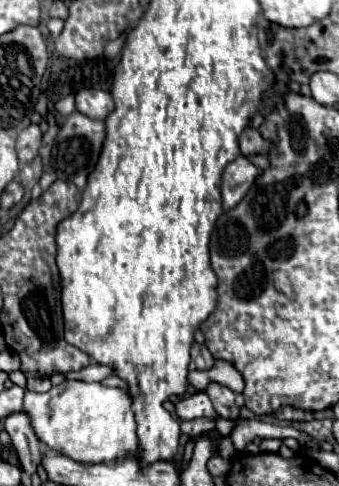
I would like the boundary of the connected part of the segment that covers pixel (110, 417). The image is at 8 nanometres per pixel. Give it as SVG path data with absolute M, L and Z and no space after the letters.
M63 381L53 385L47 393L25 393L23 411L31 419L31 427L39 441L49 445L51 449L65 453L77 463L111 463L115 459L125 459L129 453L137 451L137 435L135 435L135 417L131 409L131 397L125 389L103 387L101 383L87 381Z

